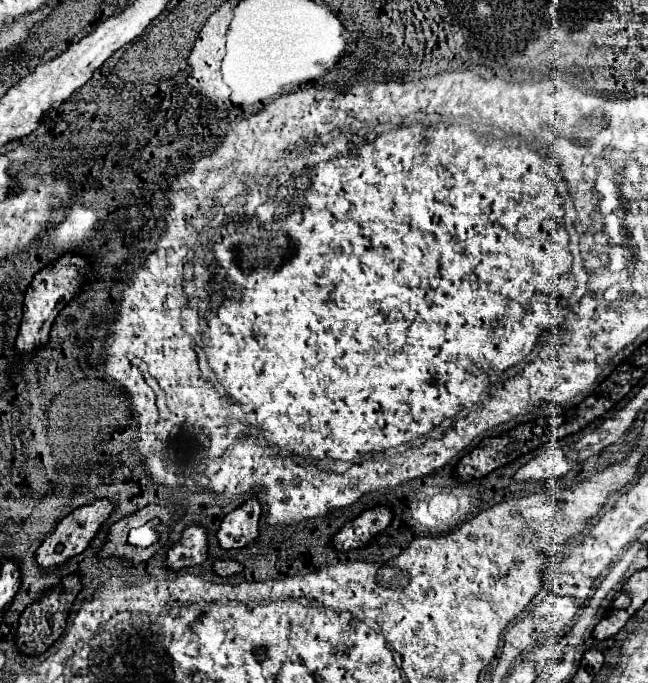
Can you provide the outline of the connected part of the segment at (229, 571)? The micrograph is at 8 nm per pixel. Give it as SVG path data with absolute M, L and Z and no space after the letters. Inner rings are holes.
M216 559L214 571L216 571L220 577L230 577L230 575L242 573L242 565L236 563L236 561L230 561L230 559Z

